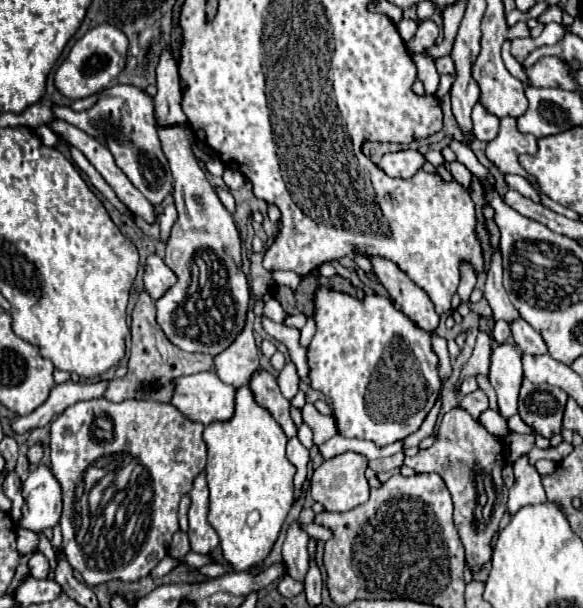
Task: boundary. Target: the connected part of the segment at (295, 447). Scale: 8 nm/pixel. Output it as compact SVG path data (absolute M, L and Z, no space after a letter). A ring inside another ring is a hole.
M291 438L287 444L287 458L295 464L297 474L295 474L295 498L301 498L301 490L307 478L307 466L309 466L309 450L299 442L299 438Z

